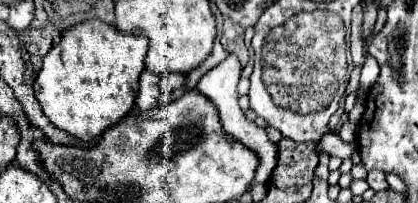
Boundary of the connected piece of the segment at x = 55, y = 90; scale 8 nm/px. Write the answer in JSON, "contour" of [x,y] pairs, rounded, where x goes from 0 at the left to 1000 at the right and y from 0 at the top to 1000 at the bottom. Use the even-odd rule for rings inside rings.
{"contour":[[[234,94],[196,103],[148,153],[148,202],[129,222],[81,399],[81,468],[120,606],[172,675],[211,704],[258,626],[297,586],[330,468],[330,379],[344,350],[354,192],[292,163]]]}

